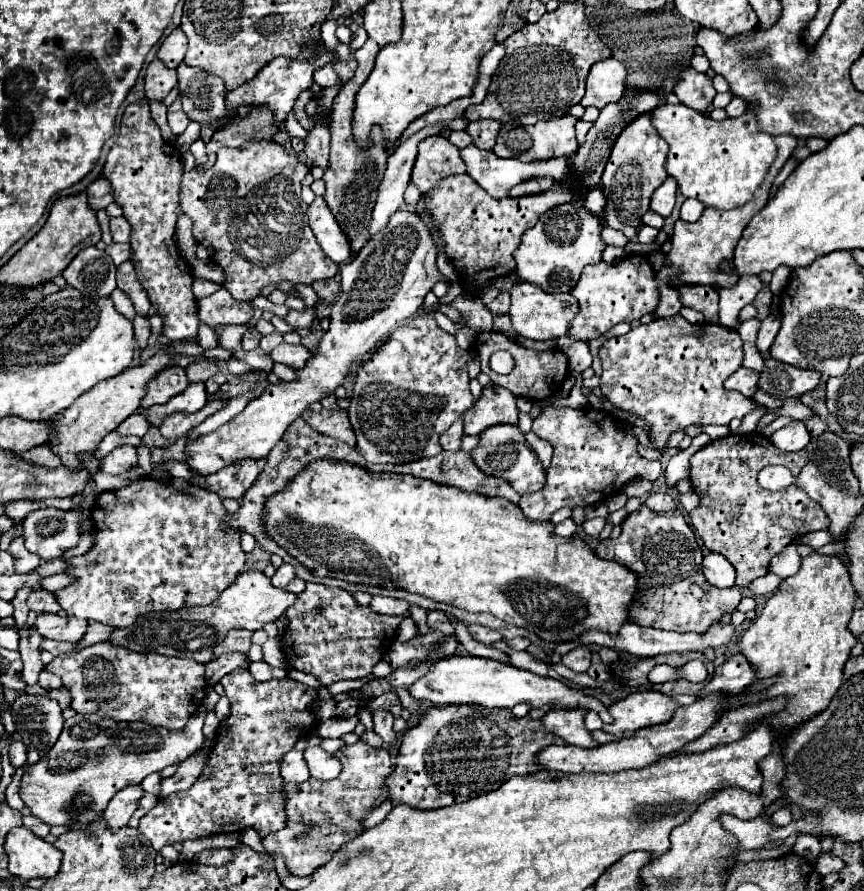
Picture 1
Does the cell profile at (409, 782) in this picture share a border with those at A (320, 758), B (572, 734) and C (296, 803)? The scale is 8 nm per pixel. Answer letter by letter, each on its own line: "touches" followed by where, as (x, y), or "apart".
A: apart
B: touches (552, 733)
C: touches (383, 781)

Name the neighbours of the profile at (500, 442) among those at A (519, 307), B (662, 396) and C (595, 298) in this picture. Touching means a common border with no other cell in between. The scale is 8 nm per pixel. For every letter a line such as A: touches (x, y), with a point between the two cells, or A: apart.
A: apart
B: apart
C: apart

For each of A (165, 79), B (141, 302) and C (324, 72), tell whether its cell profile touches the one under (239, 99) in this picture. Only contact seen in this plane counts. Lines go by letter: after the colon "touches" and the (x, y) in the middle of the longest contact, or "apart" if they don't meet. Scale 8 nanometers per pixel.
A: apart
B: apart
C: touches (319, 67)

